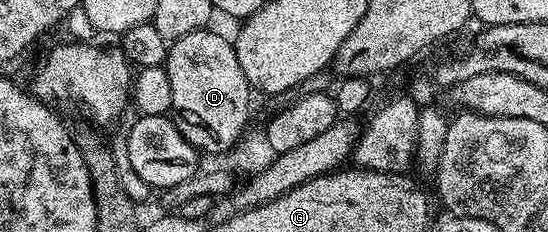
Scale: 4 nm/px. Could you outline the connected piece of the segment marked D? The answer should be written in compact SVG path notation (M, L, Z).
M206 27L199 31L191 31L191 35L183 35L178 41L169 45L169 54L165 57L167 79L171 79L171 113L177 122L177 130L202 154L225 153L235 145L250 124L249 119L249 80L243 75L243 67L239 67L239 55L235 55L233 41L221 33L212 33Z

